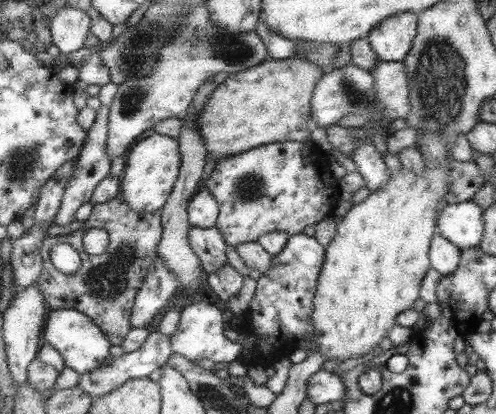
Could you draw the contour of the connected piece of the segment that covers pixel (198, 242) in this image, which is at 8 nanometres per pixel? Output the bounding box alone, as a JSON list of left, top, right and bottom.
[190,226,229,274]

